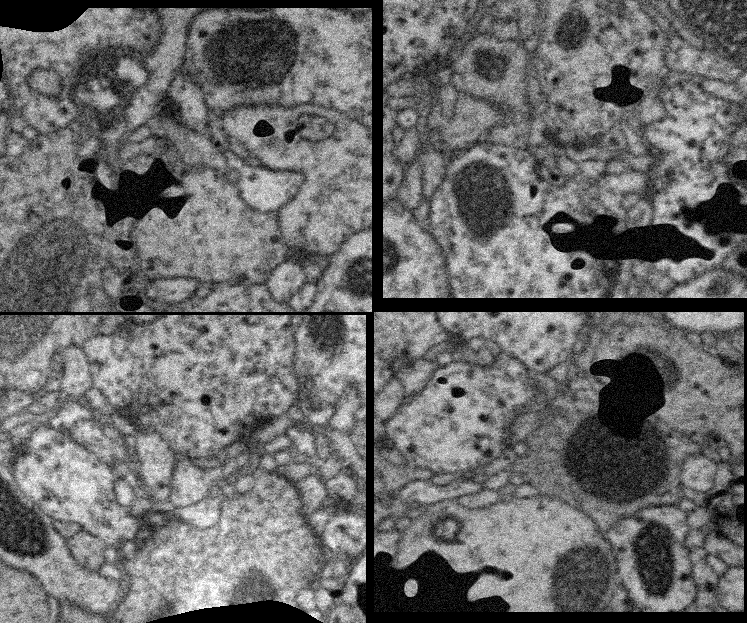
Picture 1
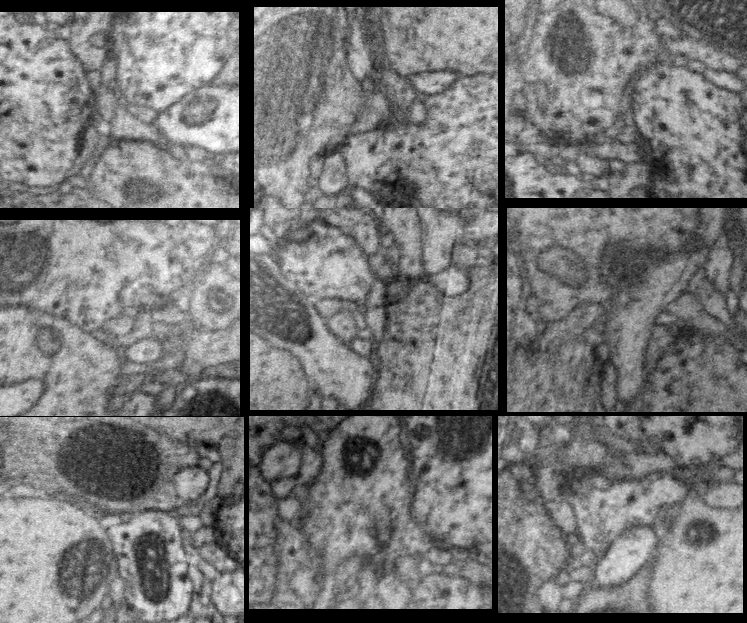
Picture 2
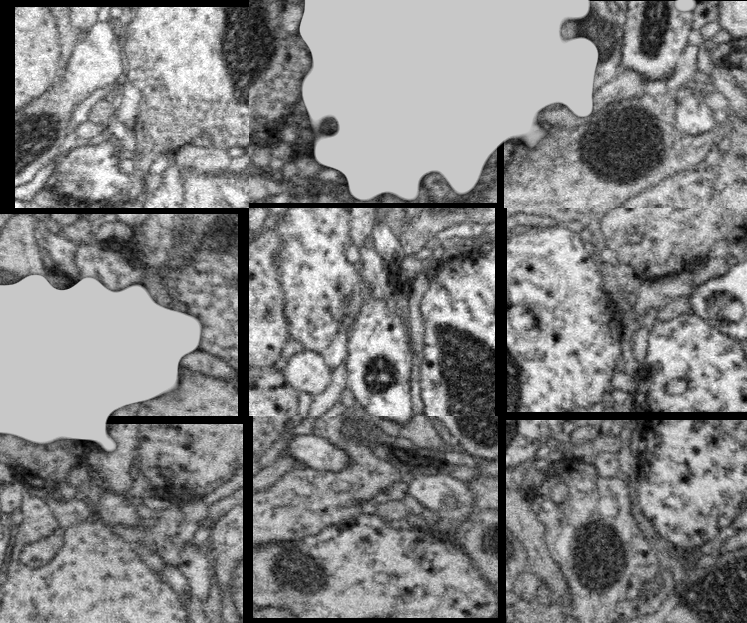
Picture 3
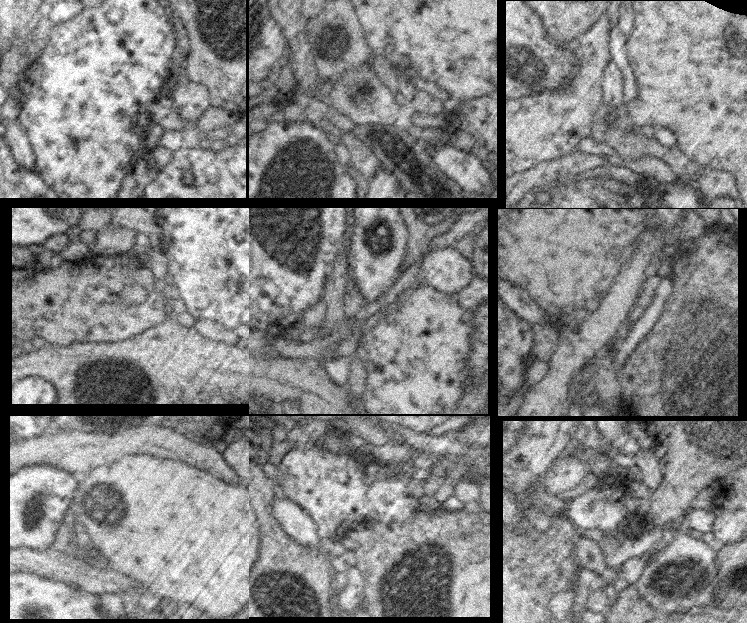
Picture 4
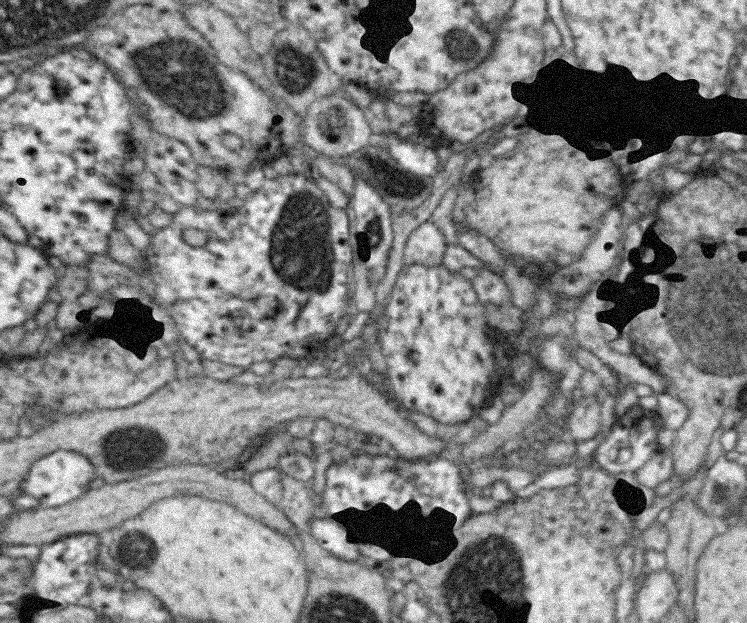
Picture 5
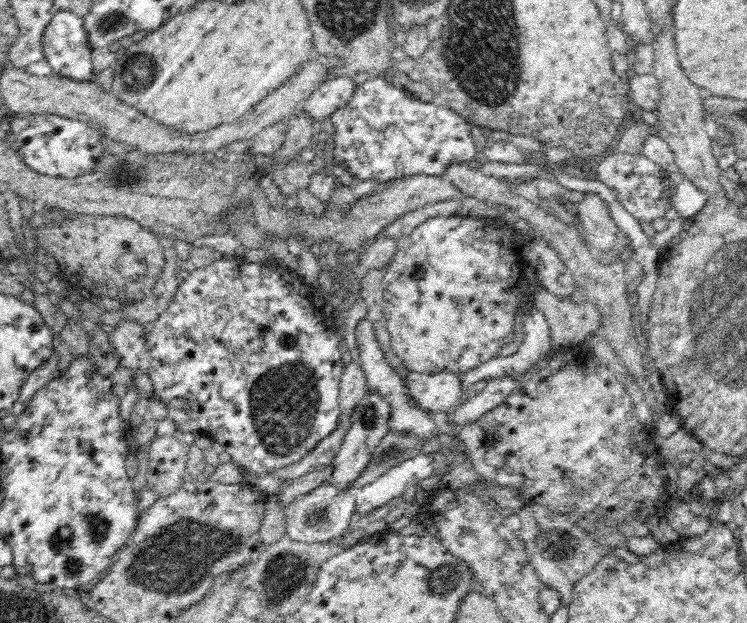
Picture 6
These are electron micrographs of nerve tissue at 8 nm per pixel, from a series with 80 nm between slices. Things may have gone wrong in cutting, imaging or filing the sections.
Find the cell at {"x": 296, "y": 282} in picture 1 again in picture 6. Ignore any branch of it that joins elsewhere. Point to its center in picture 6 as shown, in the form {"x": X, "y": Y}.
{"x": 436, "y": 392}

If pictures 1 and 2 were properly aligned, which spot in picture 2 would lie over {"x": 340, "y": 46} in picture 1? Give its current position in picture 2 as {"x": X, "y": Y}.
{"x": 88, "y": 257}

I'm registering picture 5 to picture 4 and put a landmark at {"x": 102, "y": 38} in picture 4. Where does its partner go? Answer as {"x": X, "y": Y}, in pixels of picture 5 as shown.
{"x": 50, "y": 107}

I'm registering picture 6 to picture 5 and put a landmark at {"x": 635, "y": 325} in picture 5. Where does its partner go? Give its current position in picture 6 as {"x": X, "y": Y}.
{"x": 655, "y": 294}

